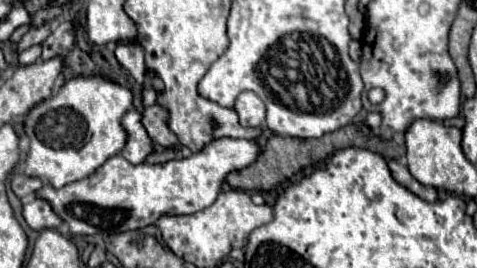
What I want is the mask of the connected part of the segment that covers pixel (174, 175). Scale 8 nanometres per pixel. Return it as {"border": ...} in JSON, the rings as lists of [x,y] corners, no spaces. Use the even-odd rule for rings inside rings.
{"border":[[[224,137],[212,141],[188,159],[174,159],[164,165],[132,165],[122,155],[114,155],[90,177],[62,189],[44,185],[38,191],[38,197],[50,201],[52,209],[64,219],[64,223],[68,223],[72,233],[104,235],[104,217],[106,235],[142,229],[154,225],[162,215],[188,215],[210,207],[216,201],[226,175],[252,165],[260,151],[262,147],[252,139]]]}

